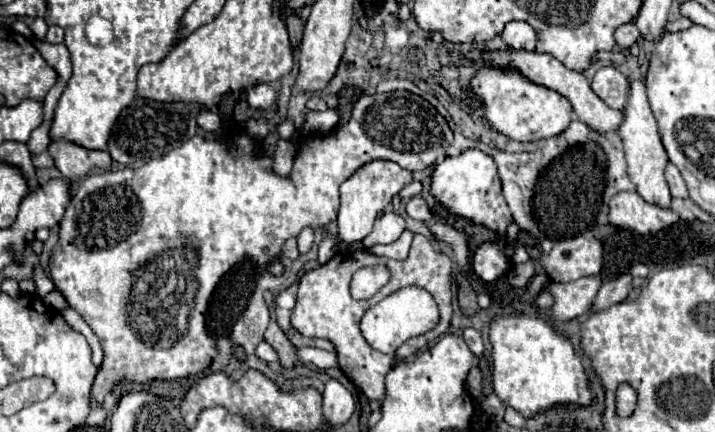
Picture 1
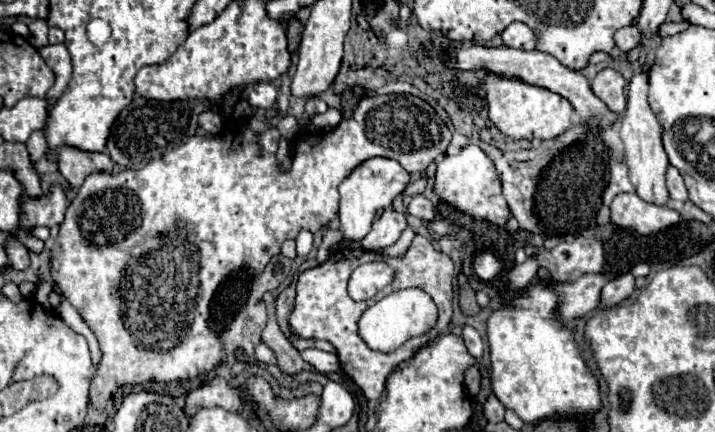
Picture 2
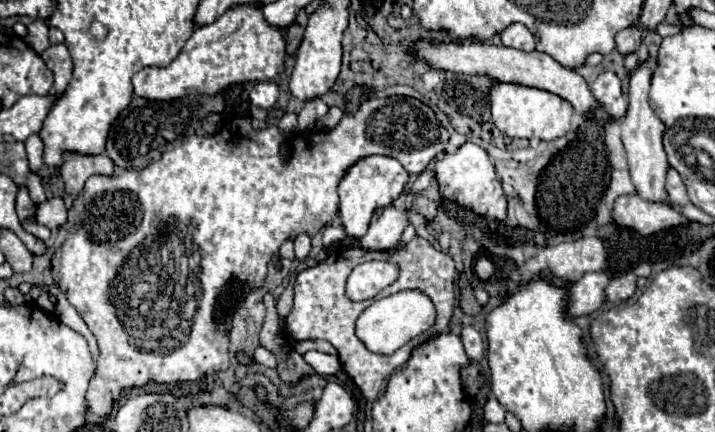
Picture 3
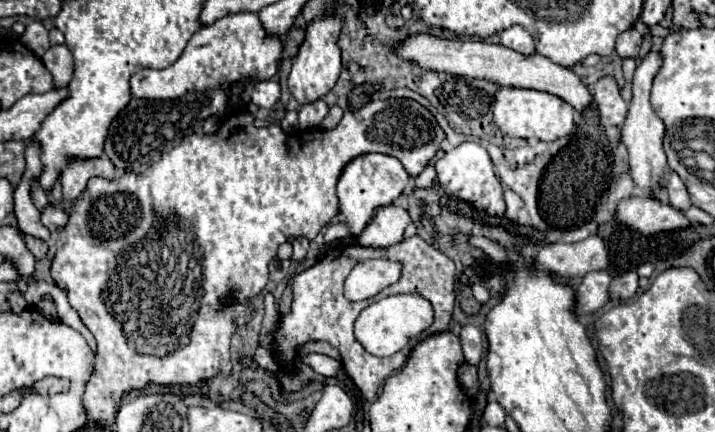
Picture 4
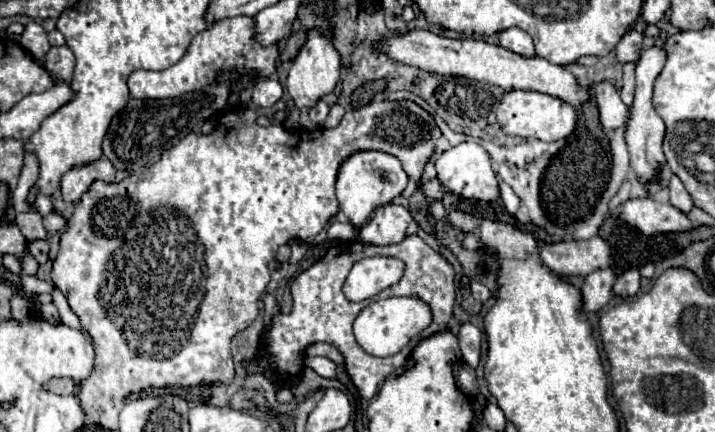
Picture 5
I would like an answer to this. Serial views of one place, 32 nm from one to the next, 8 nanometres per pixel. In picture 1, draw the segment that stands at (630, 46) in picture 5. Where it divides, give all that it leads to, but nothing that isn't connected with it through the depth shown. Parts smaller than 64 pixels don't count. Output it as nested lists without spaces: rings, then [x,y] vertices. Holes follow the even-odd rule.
[[[630,22],[630,24],[624,24],[620,26],[616,32],[614,32],[614,40],[616,44],[620,46],[620,50],[628,50],[630,46],[634,46],[640,38],[640,30]]]

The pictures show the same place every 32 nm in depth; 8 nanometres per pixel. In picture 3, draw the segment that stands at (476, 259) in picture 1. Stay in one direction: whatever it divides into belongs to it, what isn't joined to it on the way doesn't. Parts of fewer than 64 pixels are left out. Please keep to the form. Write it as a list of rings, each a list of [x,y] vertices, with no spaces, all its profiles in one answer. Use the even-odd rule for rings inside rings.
[[[480,256],[476,260],[476,274],[482,278],[482,280],[488,280],[492,274],[494,274],[494,262],[488,258],[488,256]]]

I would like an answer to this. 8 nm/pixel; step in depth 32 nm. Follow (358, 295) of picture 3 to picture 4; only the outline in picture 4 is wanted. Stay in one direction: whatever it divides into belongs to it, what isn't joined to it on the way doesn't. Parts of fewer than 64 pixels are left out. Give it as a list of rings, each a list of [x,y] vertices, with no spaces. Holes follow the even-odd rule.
[[[386,258],[364,260],[352,268],[344,284],[344,296],[352,302],[374,298],[386,286],[396,284],[400,278],[402,264]]]

